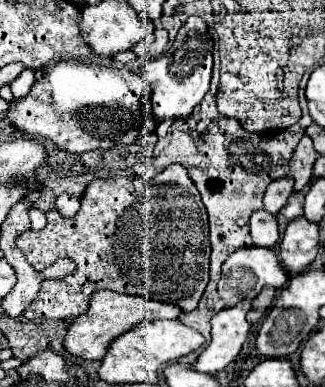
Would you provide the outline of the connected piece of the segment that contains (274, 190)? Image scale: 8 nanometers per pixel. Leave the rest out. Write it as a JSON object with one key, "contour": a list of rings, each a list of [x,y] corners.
{"contour":[[[286,174],[282,178],[276,178],[274,182],[270,182],[270,186],[266,188],[264,194],[264,208],[270,214],[278,214],[280,208],[286,204],[288,196],[294,192],[294,180]]]}

